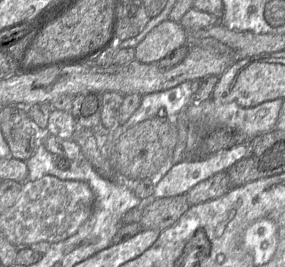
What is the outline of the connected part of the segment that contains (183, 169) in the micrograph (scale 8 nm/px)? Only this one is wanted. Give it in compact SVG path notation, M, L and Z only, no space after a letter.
M249 141L210 156L199 156L173 165L163 176L156 177L154 198L185 195L196 184L220 172L226 172L241 160L249 149Z

